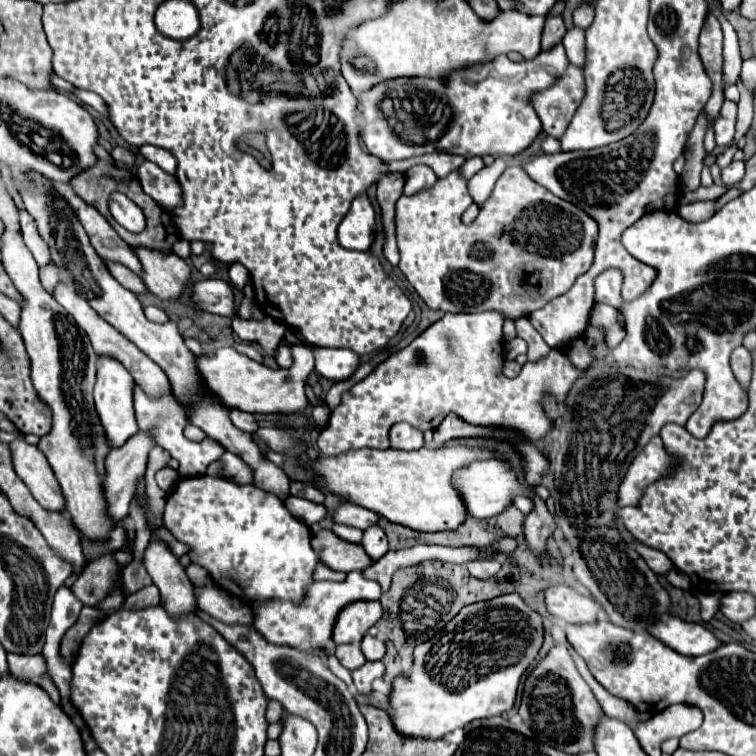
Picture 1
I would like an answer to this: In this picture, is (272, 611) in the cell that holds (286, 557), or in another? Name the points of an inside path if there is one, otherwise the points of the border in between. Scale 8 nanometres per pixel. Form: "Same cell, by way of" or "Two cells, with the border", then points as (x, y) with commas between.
Two cells, with the border (253, 606), (280, 600), (281, 602), (292, 602), (295, 606), (303, 607), (306, 605), (306, 589), (309, 589), (316, 581)

